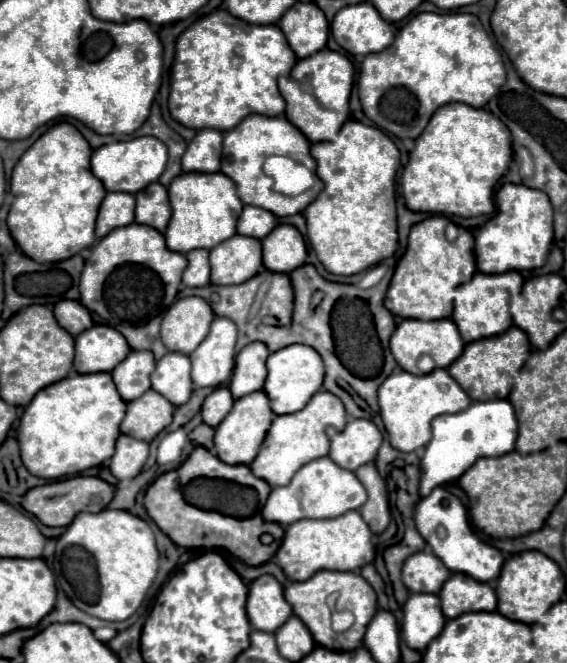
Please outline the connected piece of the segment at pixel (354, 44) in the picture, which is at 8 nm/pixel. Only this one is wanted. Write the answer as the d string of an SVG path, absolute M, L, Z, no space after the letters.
M358 3L340 9L332 21L336 43L350 55L384 51L396 35L396 27L380 17L372 3Z

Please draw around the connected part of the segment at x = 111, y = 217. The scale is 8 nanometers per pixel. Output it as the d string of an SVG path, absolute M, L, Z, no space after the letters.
M106 193L96 219L96 239L102 239L116 227L130 225L134 221L134 207L136 207L134 195Z

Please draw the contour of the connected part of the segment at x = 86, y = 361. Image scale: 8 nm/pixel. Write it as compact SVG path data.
M94 325L76 337L74 369L78 373L110 373L128 353L130 345L114 327Z

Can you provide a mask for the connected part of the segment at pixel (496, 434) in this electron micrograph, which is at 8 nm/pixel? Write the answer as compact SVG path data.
M506 399L474 401L468 409L452 415L438 415L432 421L432 439L420 459L420 497L430 495L434 487L456 481L474 461L482 457L500 457L514 451L518 423L514 407Z

